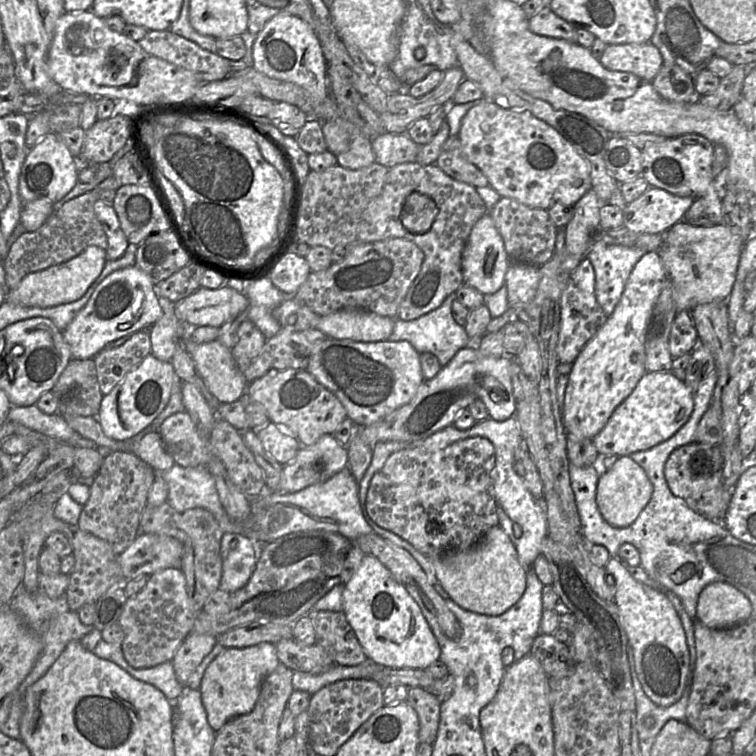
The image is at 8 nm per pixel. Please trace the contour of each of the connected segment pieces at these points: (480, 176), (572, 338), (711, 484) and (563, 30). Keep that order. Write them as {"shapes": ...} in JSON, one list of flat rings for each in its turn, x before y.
{"shapes":[[[458,136,448,137,441,148,435,164,448,176,472,185,474,188,489,185,482,171,465,157]],[[584,258,570,274,560,298,560,330,556,352,561,364,573,363,581,350,607,320,595,296,595,273,588,258]],[[691,442,670,454,664,473,672,493,684,499,692,510,712,521,723,522,733,491,723,487,722,466,723,457,719,445]],[[547,4,528,20,529,29,537,34,551,38,576,42,575,26,557,16]]]}

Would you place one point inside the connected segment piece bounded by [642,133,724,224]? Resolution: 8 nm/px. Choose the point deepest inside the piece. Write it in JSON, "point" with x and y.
{"point":[682,165]}

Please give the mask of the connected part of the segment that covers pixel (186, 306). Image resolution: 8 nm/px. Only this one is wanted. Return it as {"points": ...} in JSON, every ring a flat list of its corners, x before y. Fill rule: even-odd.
{"points":[[223,285,218,289,200,287,175,303,175,313,188,327,219,328,231,318,244,313,248,307,249,300,245,295]]}

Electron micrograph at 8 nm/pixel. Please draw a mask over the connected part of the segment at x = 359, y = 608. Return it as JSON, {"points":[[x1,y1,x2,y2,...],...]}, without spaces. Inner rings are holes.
{"points":[[365,554,359,568,345,583,342,594,343,613,354,630,368,658,392,668,426,669,440,659,439,643,417,602,403,584,374,556]]}

